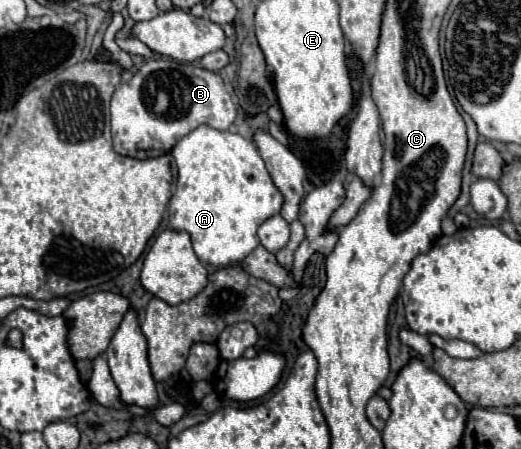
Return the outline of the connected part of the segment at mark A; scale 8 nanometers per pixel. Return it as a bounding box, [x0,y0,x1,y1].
[169,126,283,264]

